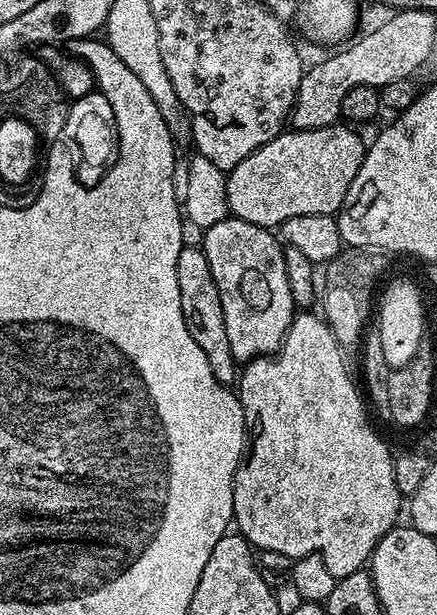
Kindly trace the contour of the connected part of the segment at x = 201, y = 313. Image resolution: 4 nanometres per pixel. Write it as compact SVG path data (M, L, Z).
M182 245L179 264L175 264L175 280L179 280L179 304L183 308L187 332L191 332L203 356L207 356L207 364L211 364L211 372L215 372L215 380L226 384L236 383L239 378L239 363L231 356L227 324L223 324L223 304L219 300L219 288L215 288L211 264L207 264L207 256L200 245Z

